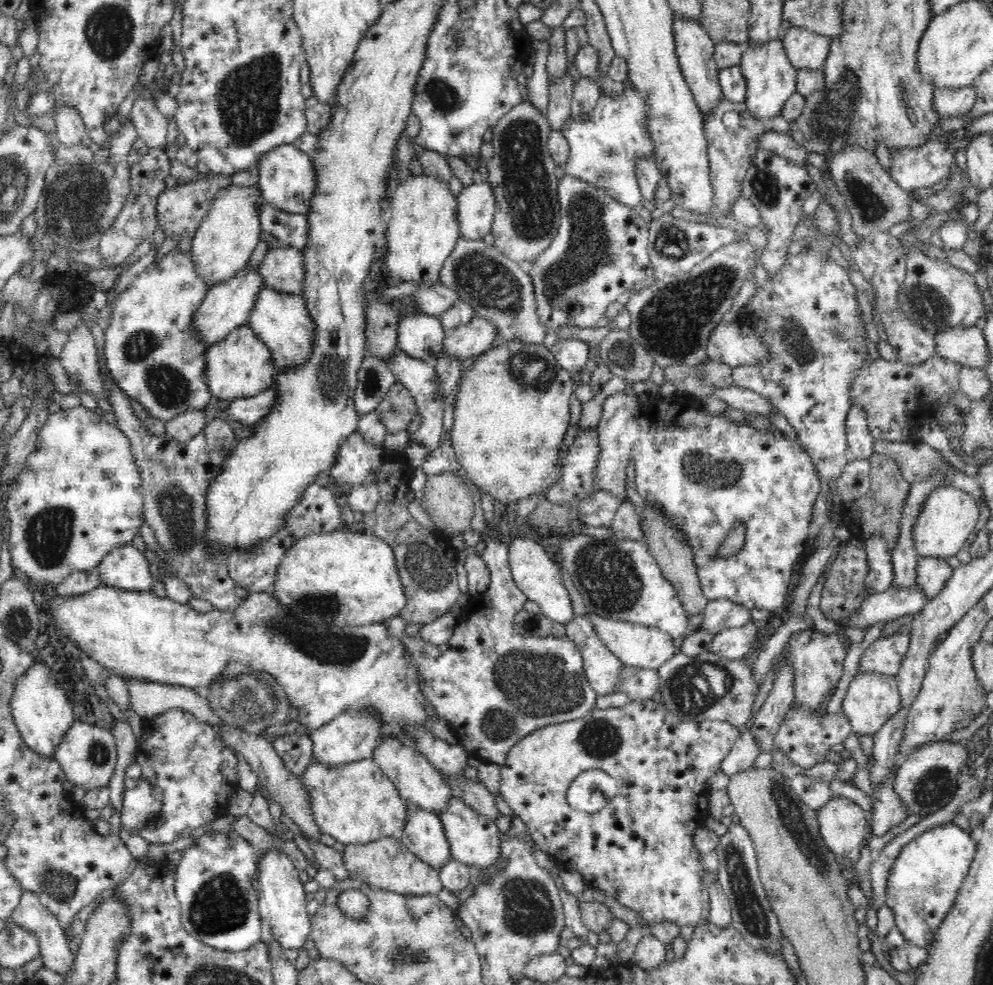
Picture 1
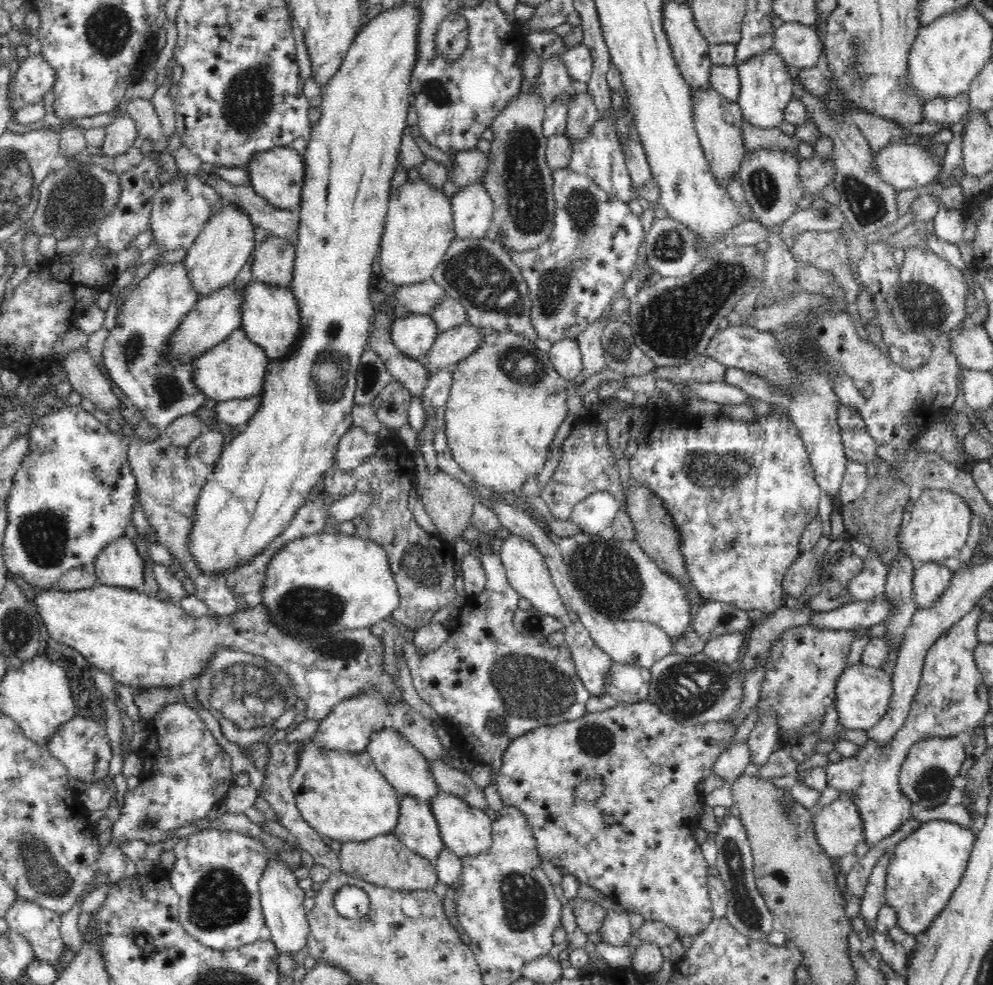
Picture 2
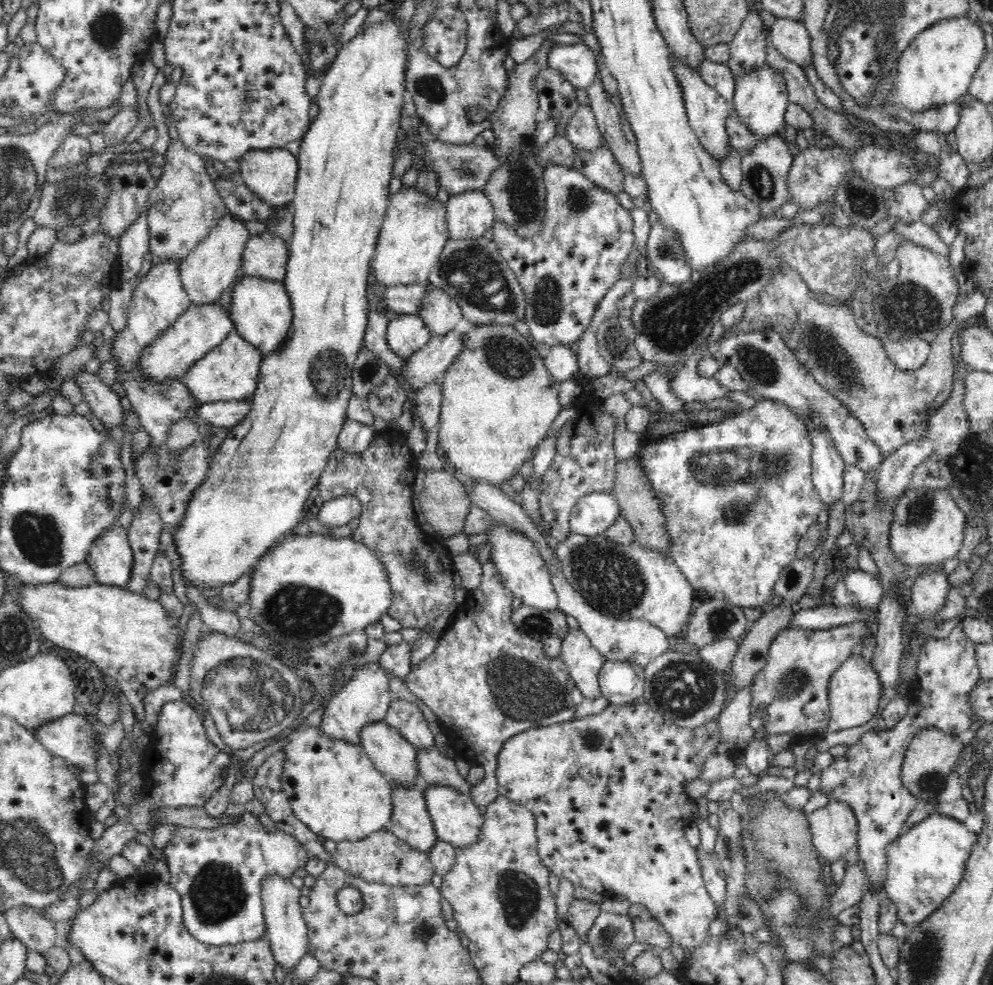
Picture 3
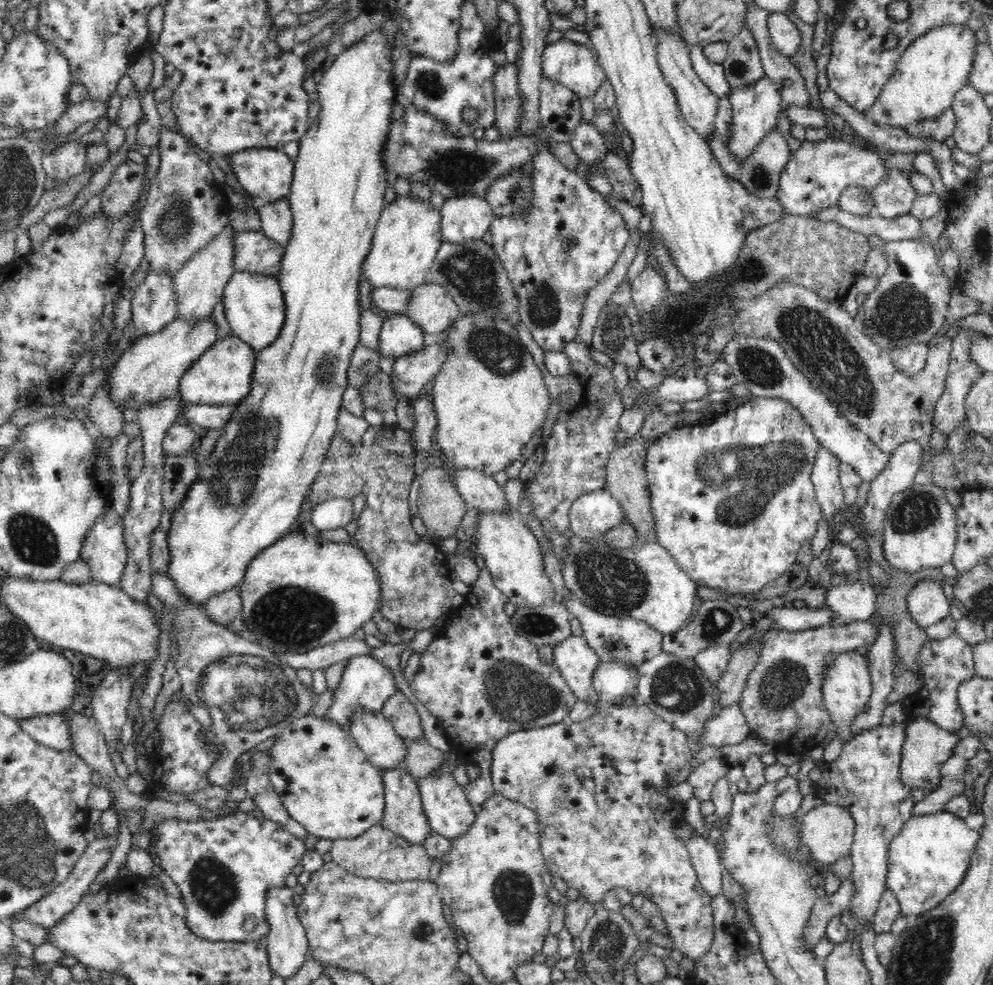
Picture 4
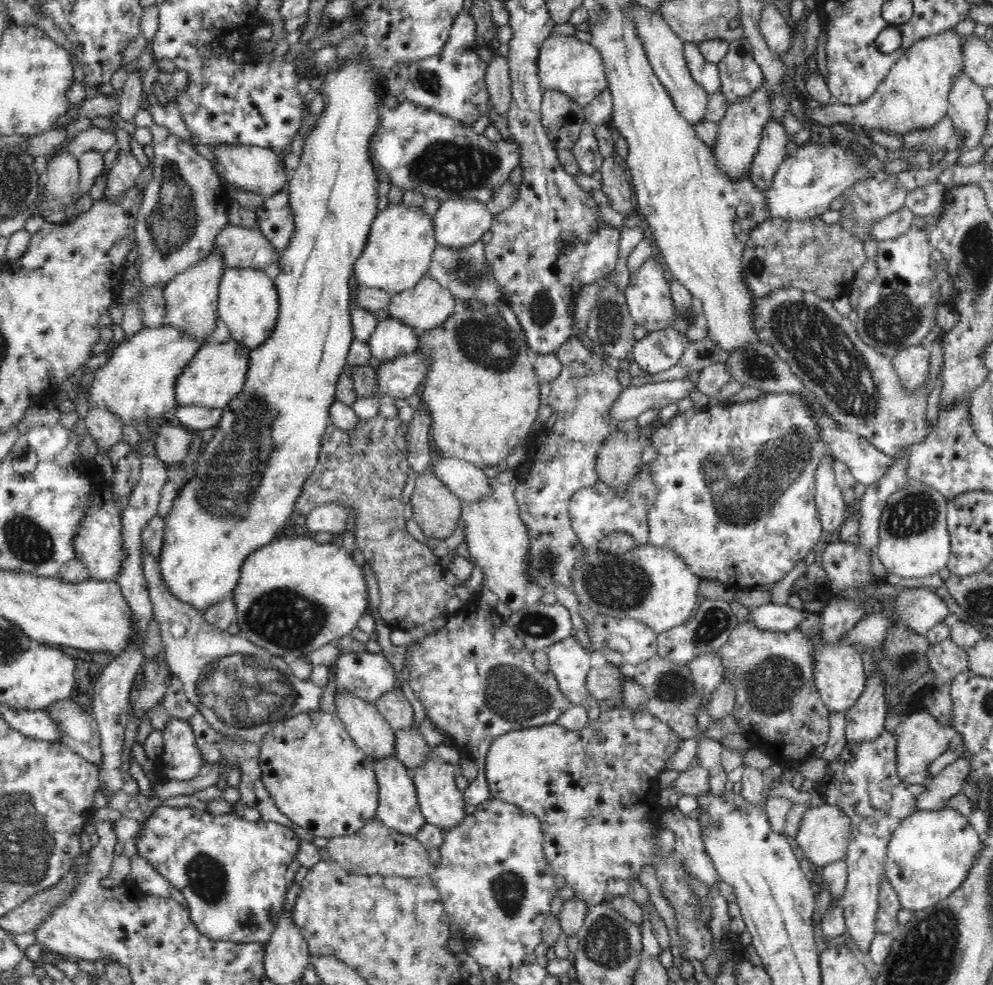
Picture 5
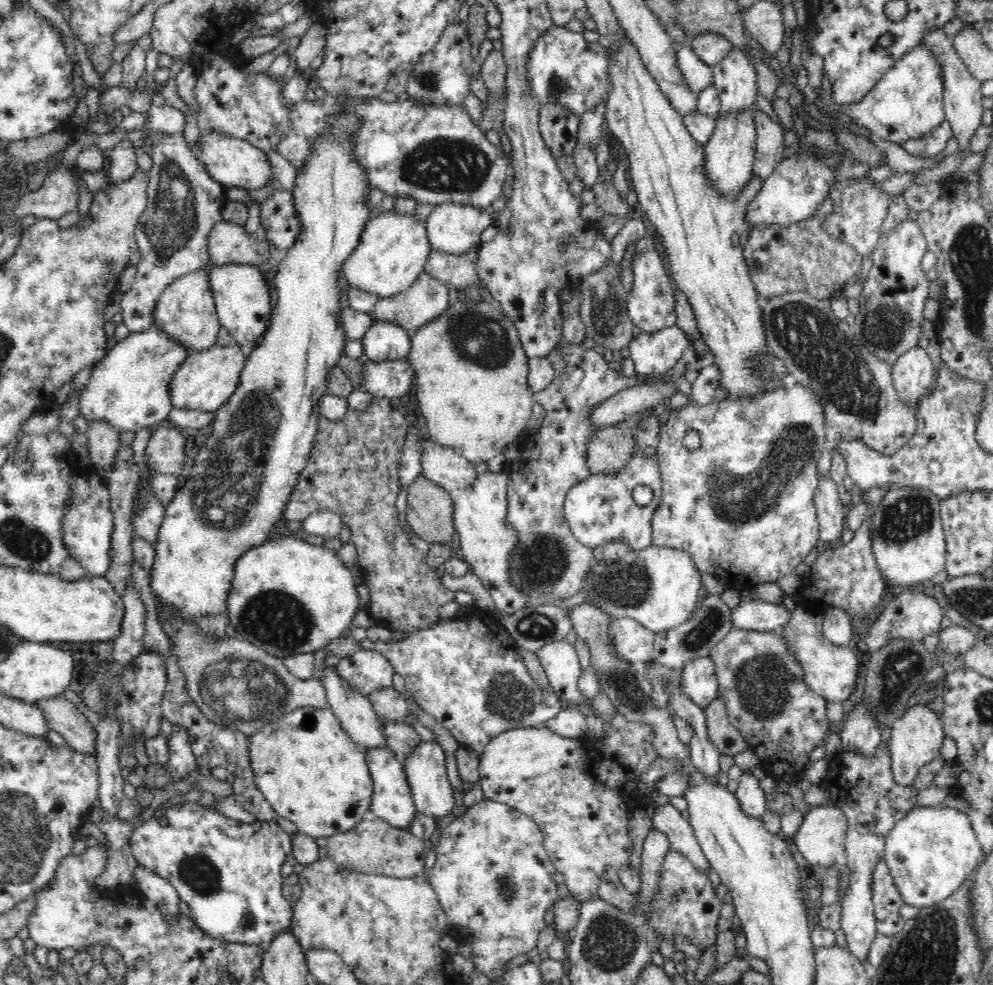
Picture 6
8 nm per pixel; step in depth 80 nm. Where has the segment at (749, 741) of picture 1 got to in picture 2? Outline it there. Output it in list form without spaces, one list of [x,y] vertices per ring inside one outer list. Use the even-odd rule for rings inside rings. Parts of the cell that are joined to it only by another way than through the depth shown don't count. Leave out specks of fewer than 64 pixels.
[[[748,742],[731,745],[712,764],[712,775],[716,775],[724,780],[738,780],[744,774],[749,764],[750,748]]]

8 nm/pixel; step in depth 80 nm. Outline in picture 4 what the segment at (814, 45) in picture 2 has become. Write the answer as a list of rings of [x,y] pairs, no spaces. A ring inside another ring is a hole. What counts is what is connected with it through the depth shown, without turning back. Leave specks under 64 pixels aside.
[[[769,13],[767,27],[774,46],[783,56],[792,57],[797,53],[802,36],[796,25],[784,13]]]

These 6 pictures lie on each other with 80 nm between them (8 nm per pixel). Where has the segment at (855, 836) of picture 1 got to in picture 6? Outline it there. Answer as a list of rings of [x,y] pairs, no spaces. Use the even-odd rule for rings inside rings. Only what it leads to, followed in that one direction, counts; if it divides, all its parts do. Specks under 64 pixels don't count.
[[[832,804],[815,807],[804,815],[802,825],[795,834],[795,844],[812,867],[827,867],[839,863],[845,852],[848,820],[844,812]]]

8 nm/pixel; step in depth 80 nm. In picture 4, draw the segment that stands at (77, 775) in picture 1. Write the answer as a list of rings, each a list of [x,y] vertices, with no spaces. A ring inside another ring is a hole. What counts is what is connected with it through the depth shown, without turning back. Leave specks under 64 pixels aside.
[[[58,713],[38,715],[19,720],[17,723],[24,732],[27,732],[40,745],[61,752],[64,752],[64,750],[74,752],[72,737],[65,716]]]

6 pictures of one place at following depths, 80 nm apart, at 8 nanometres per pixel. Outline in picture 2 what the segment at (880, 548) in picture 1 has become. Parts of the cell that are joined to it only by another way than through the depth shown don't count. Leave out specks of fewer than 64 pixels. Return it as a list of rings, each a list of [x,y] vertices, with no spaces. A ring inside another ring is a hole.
[[[871,552],[865,561],[865,567],[856,575],[846,587],[847,595],[854,602],[866,602],[874,598],[885,596],[885,584],[888,570],[881,562],[877,552]]]

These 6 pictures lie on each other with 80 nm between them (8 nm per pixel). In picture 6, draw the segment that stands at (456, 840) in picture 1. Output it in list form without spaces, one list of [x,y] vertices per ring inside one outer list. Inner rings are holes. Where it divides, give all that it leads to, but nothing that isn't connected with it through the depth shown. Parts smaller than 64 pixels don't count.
[[[421,741],[403,764],[418,813],[430,816],[438,822],[446,816],[457,815],[453,789],[446,770],[446,754],[441,745],[432,741]]]

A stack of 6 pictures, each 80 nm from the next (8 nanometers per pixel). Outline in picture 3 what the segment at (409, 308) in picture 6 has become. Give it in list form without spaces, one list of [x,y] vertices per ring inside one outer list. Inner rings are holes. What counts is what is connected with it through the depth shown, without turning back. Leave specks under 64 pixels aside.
[[[437,287],[432,288],[430,294],[424,298],[417,316],[422,318],[435,335],[448,334],[463,318],[460,306],[444,290]]]

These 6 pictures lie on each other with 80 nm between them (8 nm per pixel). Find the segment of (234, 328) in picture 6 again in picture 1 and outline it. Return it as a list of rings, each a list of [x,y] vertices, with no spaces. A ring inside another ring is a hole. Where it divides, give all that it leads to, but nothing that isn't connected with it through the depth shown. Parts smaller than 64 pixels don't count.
[[[262,288],[247,324],[254,331],[254,335],[270,349],[272,361],[277,368],[287,369],[309,361],[316,331],[314,320],[301,296],[277,292],[272,288]]]

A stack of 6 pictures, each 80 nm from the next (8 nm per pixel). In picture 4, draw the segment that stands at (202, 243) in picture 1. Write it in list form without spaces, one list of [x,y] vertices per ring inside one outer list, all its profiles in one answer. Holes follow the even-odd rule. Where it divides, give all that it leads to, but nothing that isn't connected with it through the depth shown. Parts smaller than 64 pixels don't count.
[[[229,223],[204,250],[198,252],[193,260],[186,262],[186,265],[174,276],[174,293],[176,293],[176,303],[178,303],[176,318],[201,322],[204,318],[210,318],[216,304],[223,300],[226,283],[236,272],[234,269],[234,231]]]

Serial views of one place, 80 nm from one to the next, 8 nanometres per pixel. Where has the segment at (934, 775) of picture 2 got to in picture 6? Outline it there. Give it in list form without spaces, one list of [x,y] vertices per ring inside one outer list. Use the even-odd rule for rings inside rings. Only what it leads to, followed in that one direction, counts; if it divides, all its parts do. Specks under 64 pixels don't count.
[[[916,704],[907,708],[906,712],[891,726],[889,746],[894,783],[900,786],[910,786],[916,780],[922,766],[941,756],[940,749],[944,737],[945,732],[940,716],[932,711],[928,704]]]

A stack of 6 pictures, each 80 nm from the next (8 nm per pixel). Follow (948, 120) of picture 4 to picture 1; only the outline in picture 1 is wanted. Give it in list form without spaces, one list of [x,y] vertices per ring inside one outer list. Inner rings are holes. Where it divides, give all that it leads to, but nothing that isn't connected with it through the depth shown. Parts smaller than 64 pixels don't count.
[[[972,84],[964,88],[938,88],[933,94],[933,109],[942,120],[958,118],[969,112],[975,100],[976,91]]]

